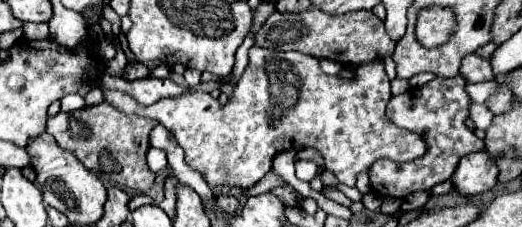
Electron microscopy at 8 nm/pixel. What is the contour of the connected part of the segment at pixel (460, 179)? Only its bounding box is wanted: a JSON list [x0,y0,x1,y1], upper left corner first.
[452,150,498,196]

